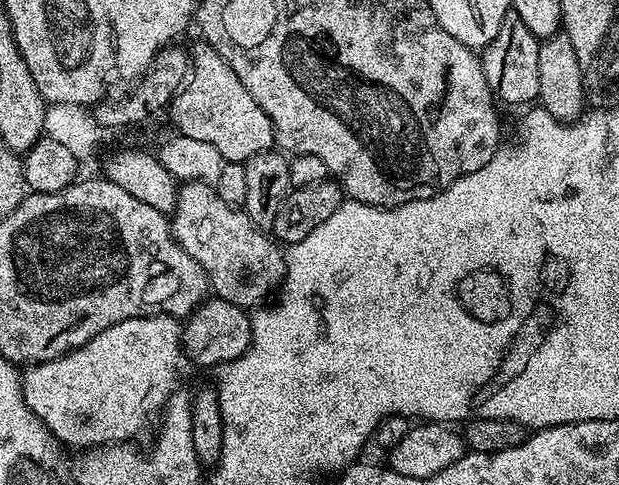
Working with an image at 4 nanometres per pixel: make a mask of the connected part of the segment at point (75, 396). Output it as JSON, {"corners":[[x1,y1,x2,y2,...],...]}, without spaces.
{"corners":[[142,315,139,319,127,319,121,323,115,323,110,329,100,331,88,343,84,343,81,347,74,351,68,352,60,359,55,359,49,363,33,363,27,368,28,371,22,375,22,390,24,393,24,404,27,405,40,418,40,422,48,428,52,438,61,444,69,445,74,443,74,447,78,449,87,449,97,445,107,445,117,441,132,441,139,431,144,431,148,427,148,422,152,418,155,420,157,416,163,412,168,406,168,397,173,394,176,383,176,362,182,359,182,344,180,342,181,324,173,319,171,315]]}

